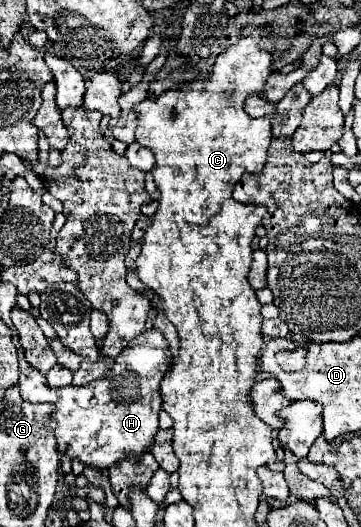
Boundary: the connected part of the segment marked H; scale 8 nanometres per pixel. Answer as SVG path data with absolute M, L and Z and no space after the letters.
M147 330L121 350L113 368L97 382L85 386L49 388L45 374L29 366L22 348L18 350L21 396L29 402L51 402L55 406L55 436L61 452L79 458L87 466L109 468L123 456L139 456L149 450L159 430L161 392L159 382L171 364L169 344L159 330Z

